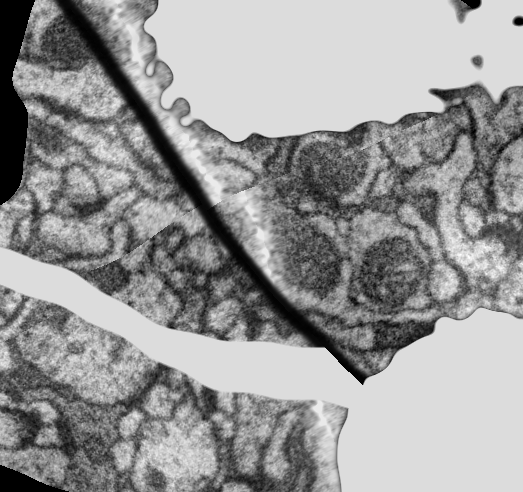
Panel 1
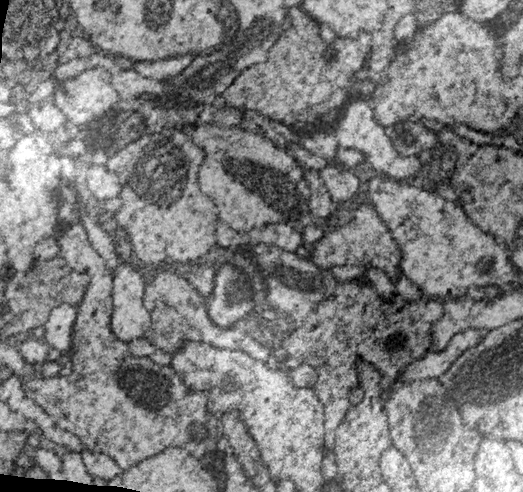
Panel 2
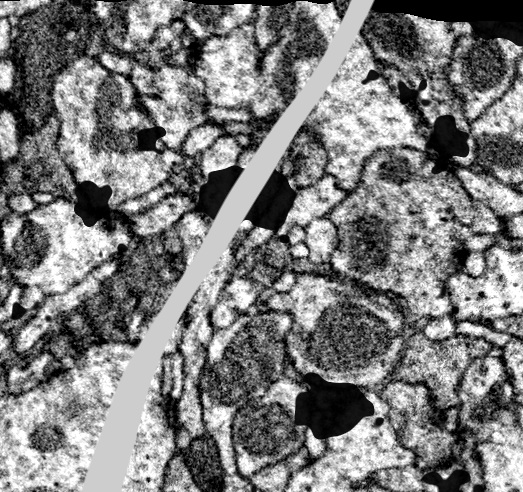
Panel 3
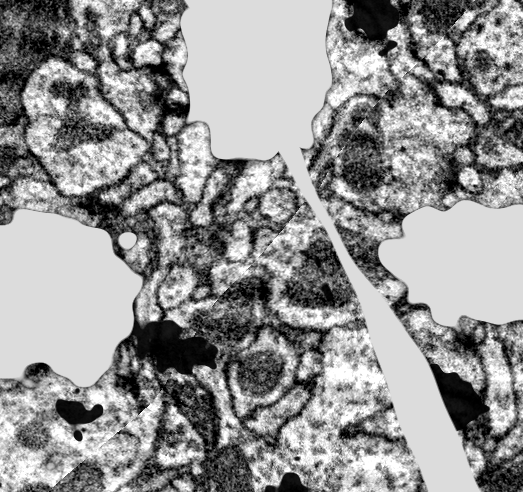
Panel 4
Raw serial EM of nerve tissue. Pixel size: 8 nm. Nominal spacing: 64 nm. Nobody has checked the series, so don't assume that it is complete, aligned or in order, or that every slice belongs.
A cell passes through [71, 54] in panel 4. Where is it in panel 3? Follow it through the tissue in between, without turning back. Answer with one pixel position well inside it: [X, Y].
[112, 62]

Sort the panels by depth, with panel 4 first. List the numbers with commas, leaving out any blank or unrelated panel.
4, 3, 1, 2

